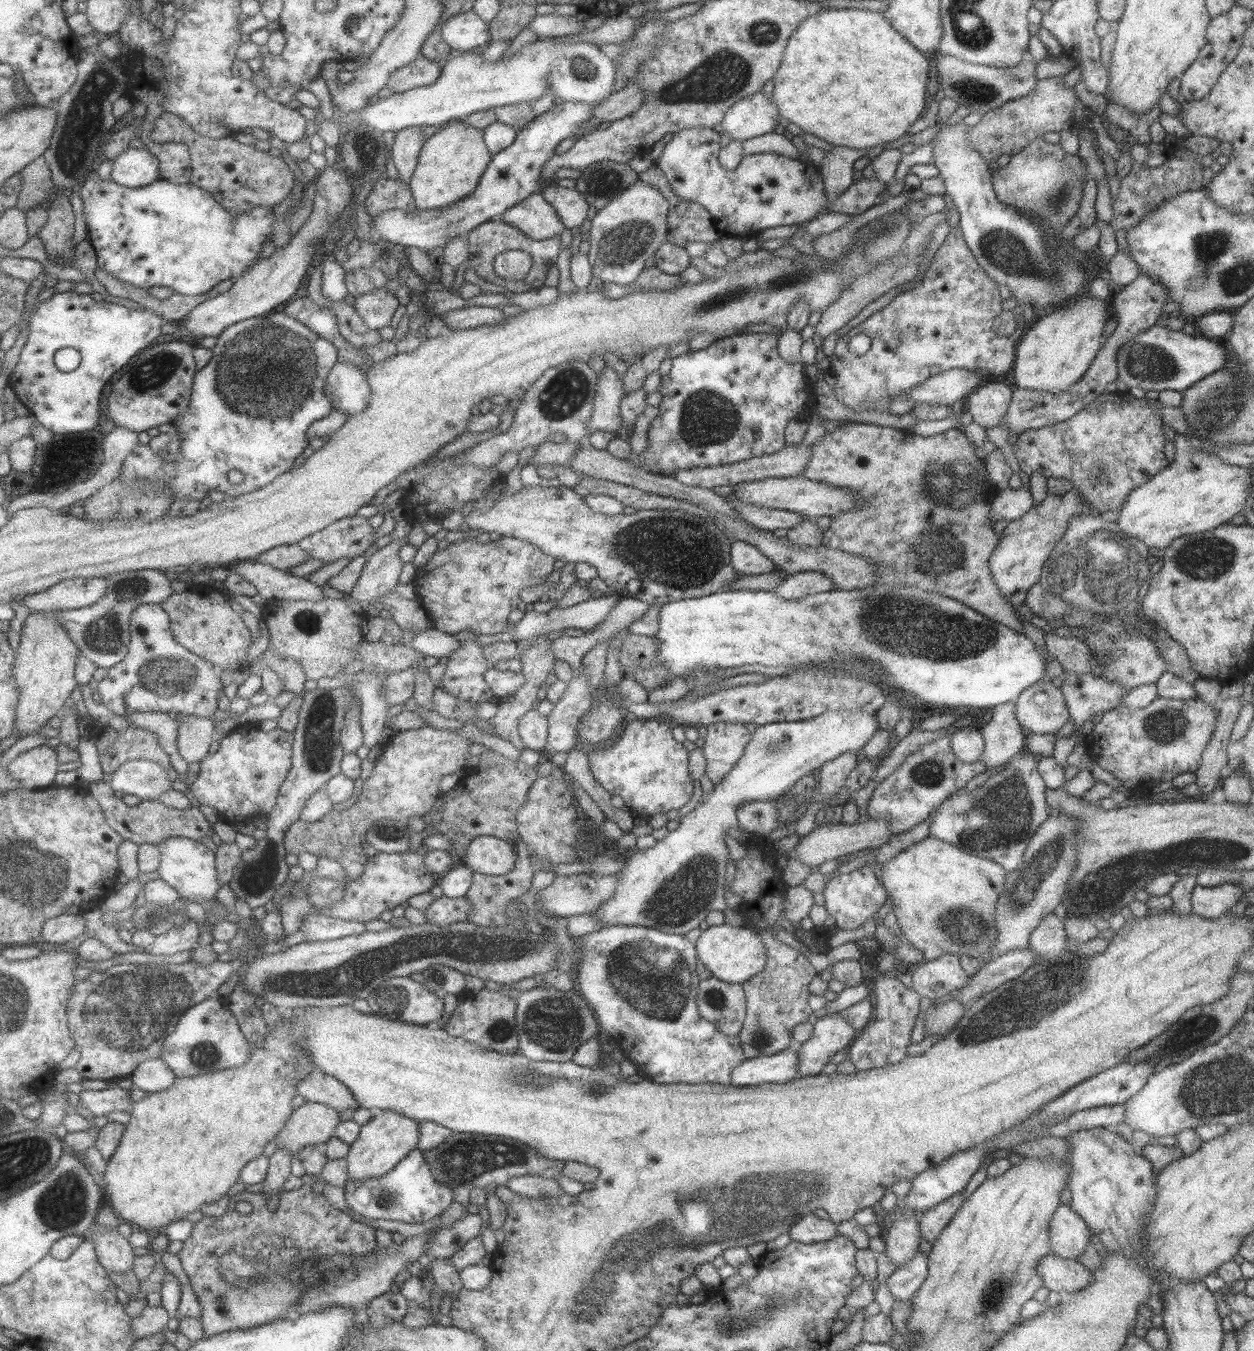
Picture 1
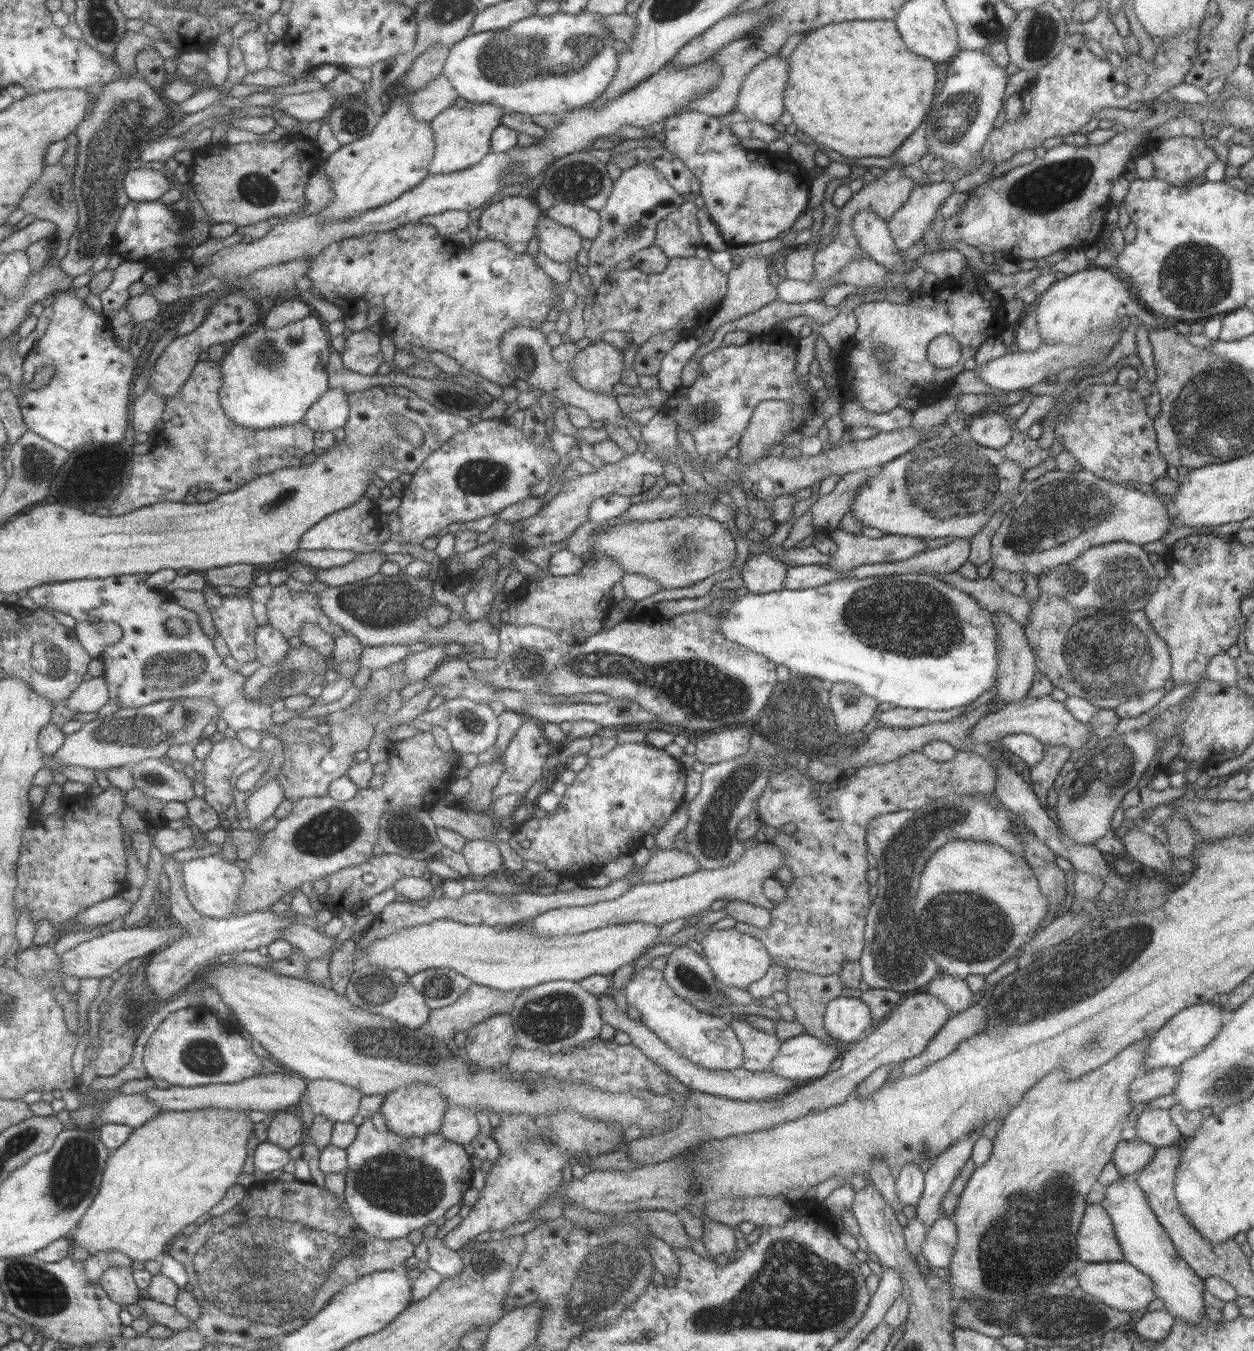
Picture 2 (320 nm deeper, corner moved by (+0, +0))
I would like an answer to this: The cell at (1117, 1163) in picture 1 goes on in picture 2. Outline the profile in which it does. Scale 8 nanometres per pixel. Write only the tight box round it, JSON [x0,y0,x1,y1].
[1099,1178,1205,1324]

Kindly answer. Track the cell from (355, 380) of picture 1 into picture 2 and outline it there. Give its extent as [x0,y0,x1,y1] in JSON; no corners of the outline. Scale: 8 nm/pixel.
[302,388,349,432]

